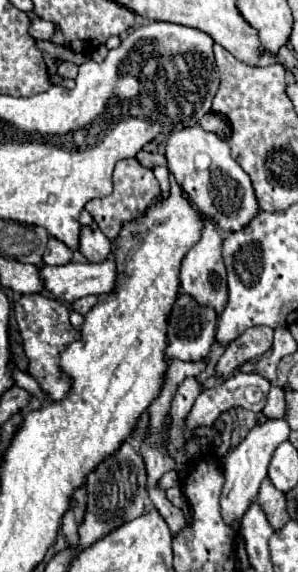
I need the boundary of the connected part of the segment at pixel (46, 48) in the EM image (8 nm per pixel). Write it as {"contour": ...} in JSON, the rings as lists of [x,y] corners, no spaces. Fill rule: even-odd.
{"contour":[[[37,41],[36,46],[41,51],[44,62],[47,65],[50,82],[52,82],[52,76],[56,74],[57,67],[61,62],[72,61],[79,66],[87,61],[86,54],[74,54],[69,48],[50,43],[50,41]]]}

